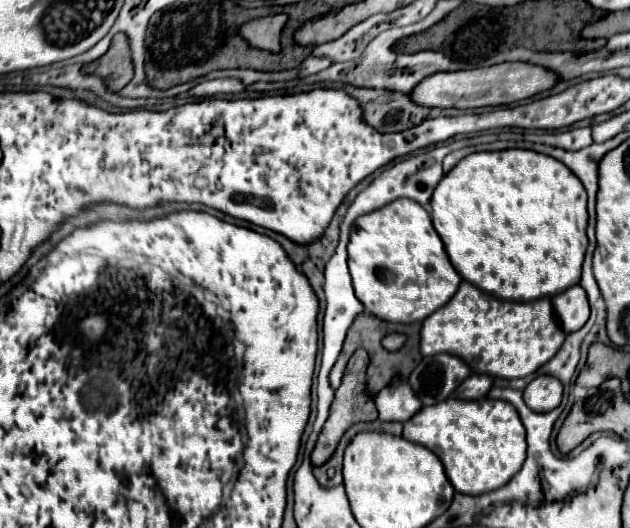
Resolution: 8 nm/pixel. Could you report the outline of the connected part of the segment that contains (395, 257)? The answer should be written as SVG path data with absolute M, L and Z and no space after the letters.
M397 199L355 219L347 249L357 299L365 305L367 313L385 321L423 321L443 307L461 283L431 223L431 215L411 199Z

